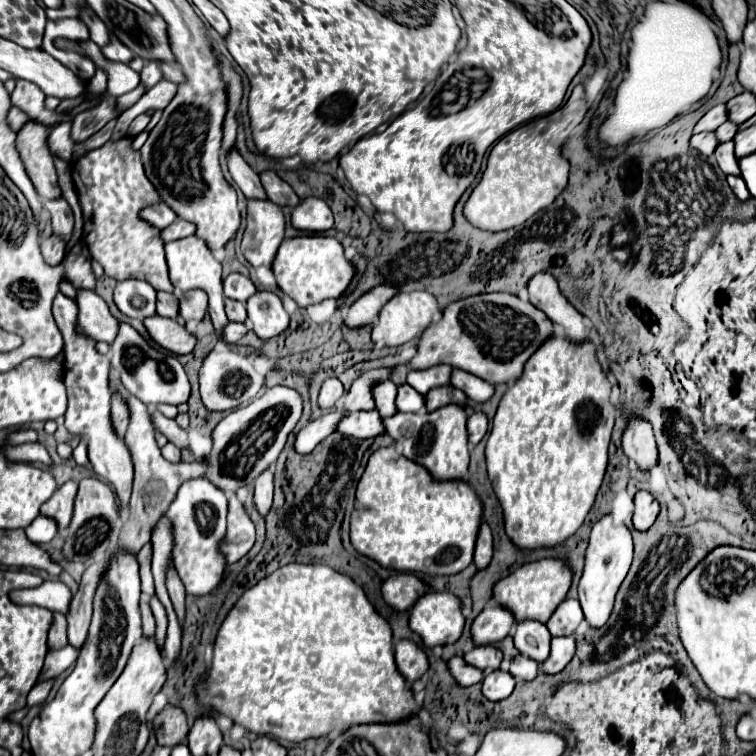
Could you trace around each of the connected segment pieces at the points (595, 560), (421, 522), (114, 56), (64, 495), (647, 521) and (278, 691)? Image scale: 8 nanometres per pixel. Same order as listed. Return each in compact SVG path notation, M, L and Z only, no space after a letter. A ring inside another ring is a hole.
M604 515L592 527L590 545L586 551L586 565L584 565L580 585L578 585L578 599L582 605L584 617L594 629L600 629L608 623L608 617L612 615L614 597L616 597L618 587L630 569L630 563L632 563L632 535L630 535L628 527L616 525L612 515Z
M382 447L368 459L356 489L356 501L358 507L350 519L352 545L382 567L454 575L472 563L484 507L466 481L436 481L422 465L408 461L394 447Z
M112 35L112 39L110 39L110 45L106 45L106 47L102 47L102 55L108 59L108 61L132 61L134 59L134 53L126 47L126 45L122 45L114 35Z
M67 481L58 487L58 491L40 508L40 515L52 517L58 525L58 537L66 535L66 529L72 519L72 509L77 494L78 485L74 481Z
M646 491L636 493L634 503L636 503L634 527L636 527L638 531L648 531L648 529L654 525L658 513L660 513L660 503L658 503L650 493L646 493Z
M290 563L286 567L280 567L272 575L262 579L258 585L248 589L236 601L236 605L232 607L232 611L228 613L228 617L224 619L224 623L218 631L218 637L216 637L216 643L214 643L214 659L212 659L210 679L206 679L202 685L198 685L196 693L198 693L200 703L210 705L216 711L228 715L234 723L240 723L250 733L272 735L272 737L278 737L278 739L284 739L284 741L294 741L294 743L300 743L308 737L324 737L330 731L346 731L348 727L354 727L354 725L396 723L398 719L400 721L410 721L410 717L420 713L420 707L414 699L412 689L408 687L402 673L396 669L390 623L374 609L374 605L368 601L364 589L358 583L354 583L348 575L342 575L342 573L338 573L332 567L322 565L322 563L308 563L308 565L306 563Z

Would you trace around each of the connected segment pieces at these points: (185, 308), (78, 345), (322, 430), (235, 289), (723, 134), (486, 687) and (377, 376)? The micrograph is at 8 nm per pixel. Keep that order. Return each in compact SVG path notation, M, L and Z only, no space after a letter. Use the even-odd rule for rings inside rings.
M186 291L180 295L180 317L184 321L202 321L202 317L206 315L206 305L208 305L208 297L200 291Z
M58 293L54 299L54 319L64 335L64 371L66 371L66 391L68 391L68 409L66 409L66 429L76 435L84 435L88 443L88 457L92 463L92 469L96 471L98 477L106 479L114 489L120 499L122 507L128 507L130 493L132 493L132 457L128 447L124 445L122 439L118 439L112 431L110 423L110 389L108 389L108 373L110 373L110 361L106 355L98 353L94 349L94 341L88 337L82 337L76 333L76 315L78 315L78 305L76 301L64 297Z
M330 411L314 421L310 421L308 425L304 425L298 433L296 433L296 441L294 441L294 449L300 455L310 453L322 439L326 439L334 429L336 423L340 421L340 417L344 417L344 411Z
M230 273L224 279L224 295L228 299L236 299L240 303L246 303L254 293L256 293L256 287L250 281L250 277L244 277L240 273Z
M726 121L724 125L720 125L716 129L716 137L718 137L720 143L724 143L724 141L730 141L736 135L736 131L738 131L738 125L732 123L732 121Z
M494 669L492 673L488 673L482 681L482 693L488 701L502 701L506 699L512 691L514 691L514 677L506 671L500 671L500 669Z
M374 369L374 371L366 371L364 375L360 375L350 391L344 397L344 411L352 413L352 411L370 411L374 409L374 399L370 393L370 387L382 379L386 379L390 375L390 369Z

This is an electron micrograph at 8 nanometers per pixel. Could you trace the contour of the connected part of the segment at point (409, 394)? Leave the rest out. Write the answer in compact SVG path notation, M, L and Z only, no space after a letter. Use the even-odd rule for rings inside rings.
M402 385L402 387L398 387L396 409L408 411L408 413L418 413L424 409L424 397L418 391L414 391L410 385Z

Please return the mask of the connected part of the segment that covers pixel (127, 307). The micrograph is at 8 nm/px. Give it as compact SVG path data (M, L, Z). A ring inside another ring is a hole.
M120 281L114 289L114 303L126 317L146 319L156 313L156 291L146 281Z

